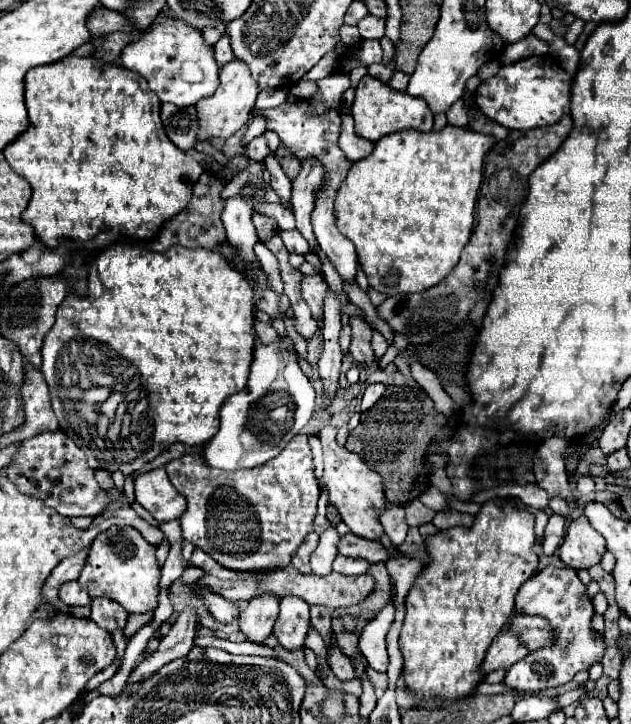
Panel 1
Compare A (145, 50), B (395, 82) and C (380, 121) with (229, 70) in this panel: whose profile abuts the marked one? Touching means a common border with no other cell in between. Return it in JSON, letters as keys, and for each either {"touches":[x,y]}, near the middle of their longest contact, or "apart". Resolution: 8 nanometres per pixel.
{"A":{"touches":[216,87]},"B":"apart","C":"apart"}

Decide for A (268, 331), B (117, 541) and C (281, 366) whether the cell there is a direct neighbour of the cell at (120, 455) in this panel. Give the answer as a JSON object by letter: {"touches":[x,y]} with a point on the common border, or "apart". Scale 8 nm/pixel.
{"A":{"touches":[255,331]},"B":"apart","C":{"touches":[233,394]}}

